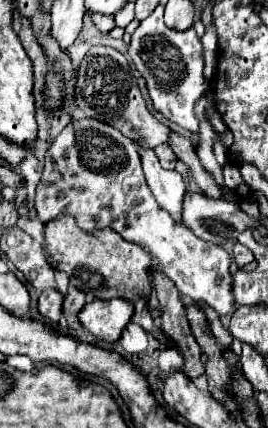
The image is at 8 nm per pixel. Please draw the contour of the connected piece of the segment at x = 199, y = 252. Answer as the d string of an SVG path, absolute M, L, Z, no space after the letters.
M83 118L63 128L47 150L35 196L35 210L43 224L67 212L85 232L109 226L125 240L147 246L179 292L193 302L211 306L219 316L227 316L237 308L227 250L219 244L199 240L187 226L175 224L171 216L157 206L147 188L135 142L109 124Z

